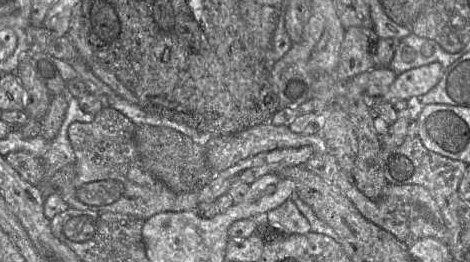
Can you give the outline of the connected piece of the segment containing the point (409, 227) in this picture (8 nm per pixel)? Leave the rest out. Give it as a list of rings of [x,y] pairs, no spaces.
[[[339,171],[334,182],[329,183],[337,186],[364,218],[388,231],[405,245],[410,246],[415,241],[427,237],[448,244],[449,233],[443,222],[442,215],[435,200],[423,186],[387,184],[383,188],[382,197],[379,200],[371,200],[342,171]]]

